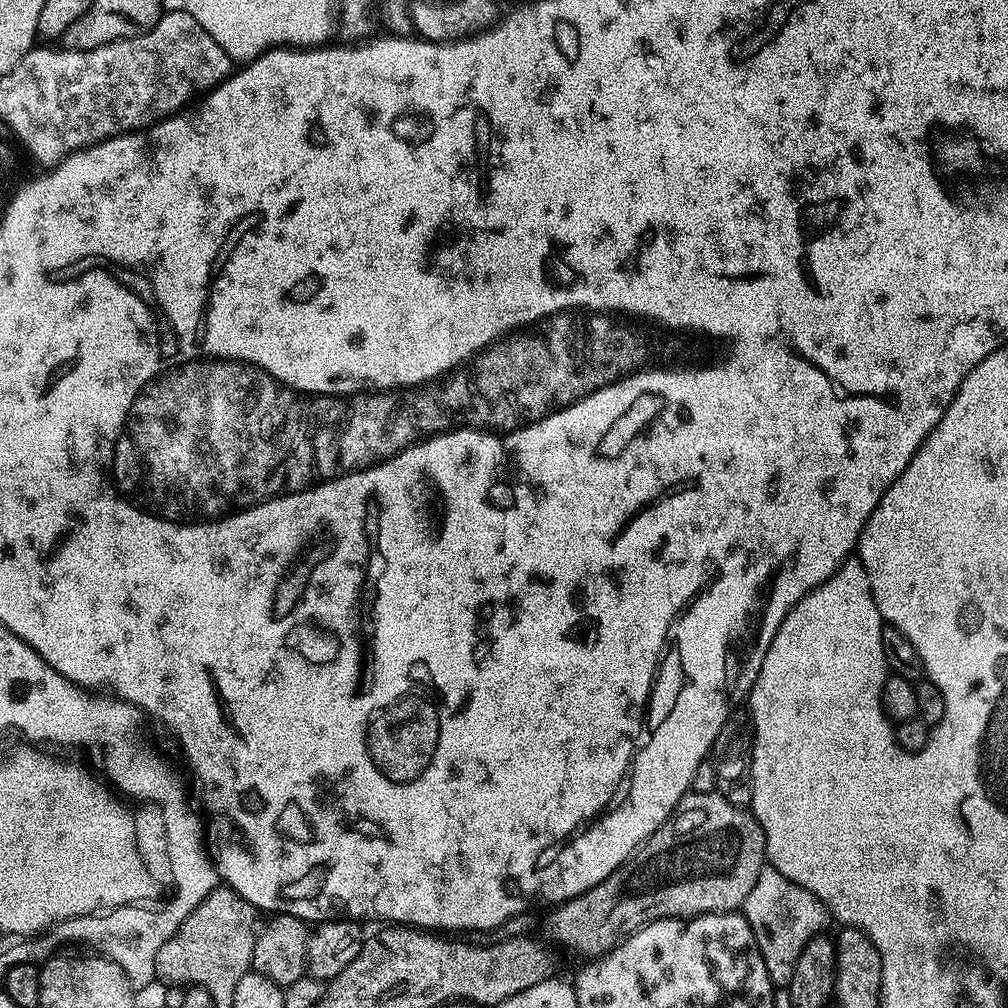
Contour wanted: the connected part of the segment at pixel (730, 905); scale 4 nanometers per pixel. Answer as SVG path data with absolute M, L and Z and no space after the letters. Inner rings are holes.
M719 791L687 792L668 821L620 869L610 874L610 878L549 911L552 913L548 916L548 924L552 927L553 936L568 944L576 944L577 950L588 956L584 958L599 958L655 920L737 911L746 902L750 890L754 889L758 874L766 865L766 853L764 831L756 817L751 811L744 809L743 812L727 799L731 800Z

